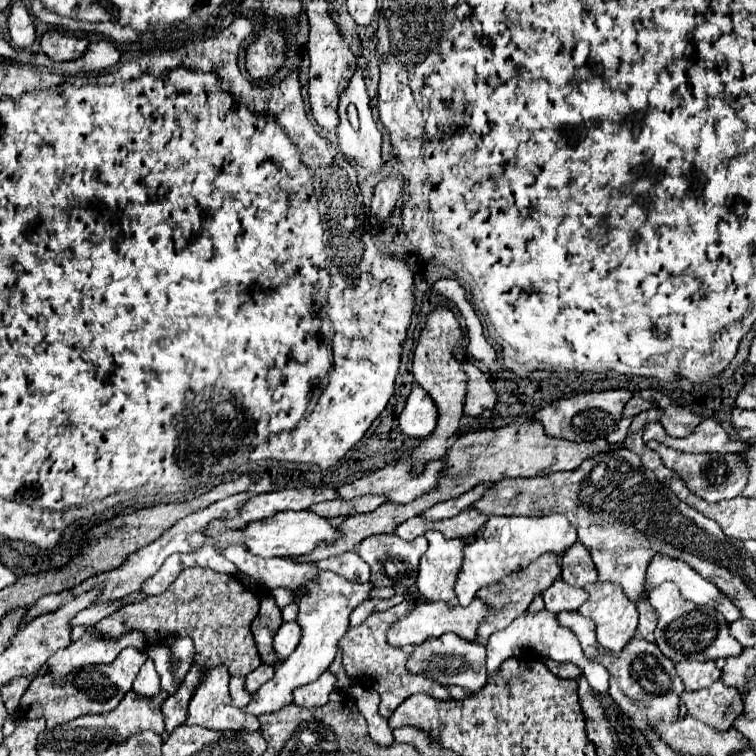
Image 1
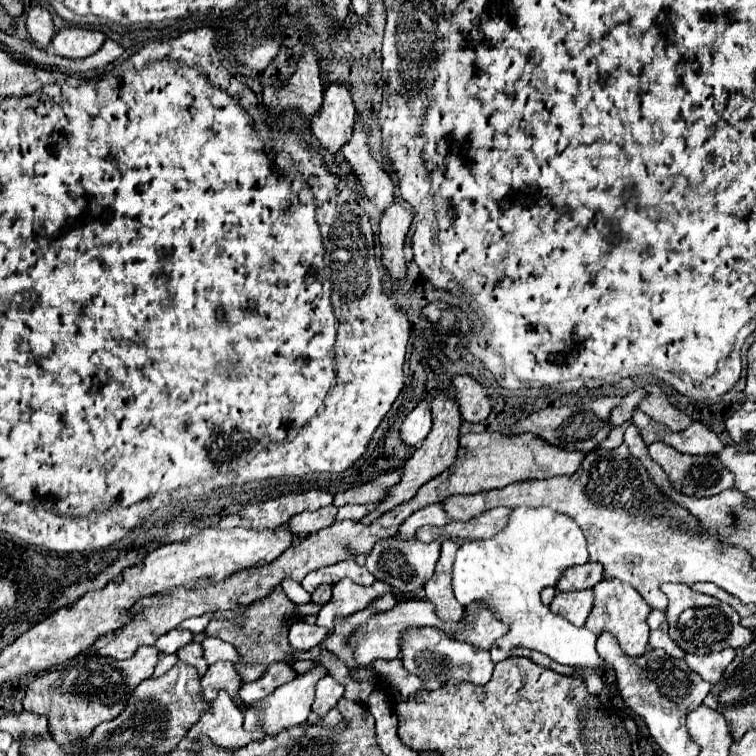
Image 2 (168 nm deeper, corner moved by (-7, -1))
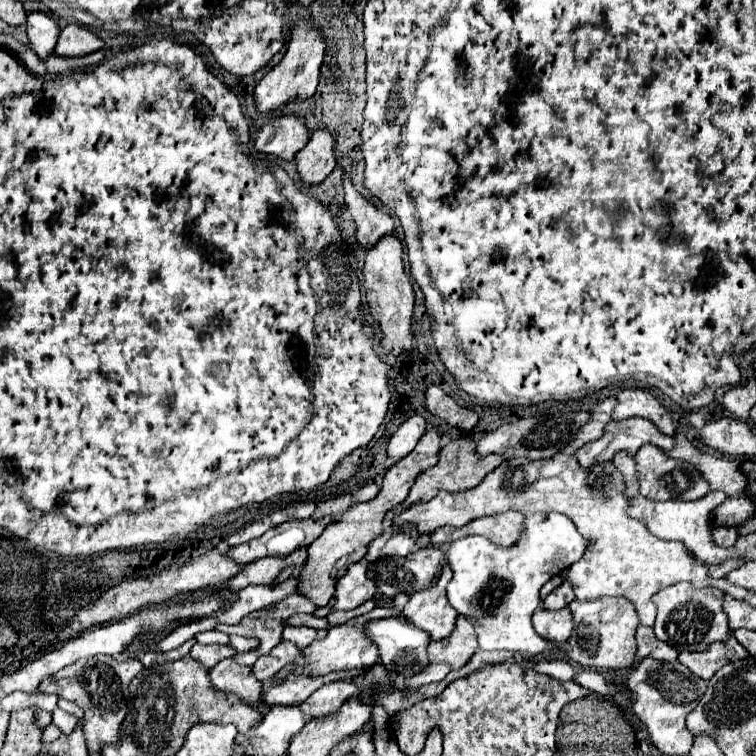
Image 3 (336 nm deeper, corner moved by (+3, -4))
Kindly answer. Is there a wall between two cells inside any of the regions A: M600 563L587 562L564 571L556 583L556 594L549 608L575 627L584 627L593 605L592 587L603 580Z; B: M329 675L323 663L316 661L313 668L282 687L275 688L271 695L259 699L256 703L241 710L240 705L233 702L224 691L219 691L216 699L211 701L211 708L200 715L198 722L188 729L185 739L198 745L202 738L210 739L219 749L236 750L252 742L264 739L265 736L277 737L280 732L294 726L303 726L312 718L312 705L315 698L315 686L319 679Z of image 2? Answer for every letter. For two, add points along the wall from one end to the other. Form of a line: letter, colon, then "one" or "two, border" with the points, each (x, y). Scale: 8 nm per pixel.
A: two, border (590, 590), (586, 588), (557, 592)
B: two, border (243, 710), (242, 727), (248, 731), (261, 730), (265, 735)

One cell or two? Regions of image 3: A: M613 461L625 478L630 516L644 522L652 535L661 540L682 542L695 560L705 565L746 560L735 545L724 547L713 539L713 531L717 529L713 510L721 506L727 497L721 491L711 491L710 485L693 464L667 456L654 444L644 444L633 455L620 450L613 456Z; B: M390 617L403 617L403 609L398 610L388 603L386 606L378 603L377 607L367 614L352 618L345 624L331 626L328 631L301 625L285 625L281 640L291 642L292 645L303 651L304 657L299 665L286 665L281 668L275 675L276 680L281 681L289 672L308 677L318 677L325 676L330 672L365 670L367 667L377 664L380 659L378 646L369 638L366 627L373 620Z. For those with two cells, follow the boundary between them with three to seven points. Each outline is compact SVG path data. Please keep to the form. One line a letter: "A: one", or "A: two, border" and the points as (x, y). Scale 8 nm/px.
A: two, border (633, 454), (639, 481), (638, 490), (650, 499), (690, 500), (698, 499), (710, 492)
B: two, border (328, 631), (323, 637), (310, 643), (303, 650)

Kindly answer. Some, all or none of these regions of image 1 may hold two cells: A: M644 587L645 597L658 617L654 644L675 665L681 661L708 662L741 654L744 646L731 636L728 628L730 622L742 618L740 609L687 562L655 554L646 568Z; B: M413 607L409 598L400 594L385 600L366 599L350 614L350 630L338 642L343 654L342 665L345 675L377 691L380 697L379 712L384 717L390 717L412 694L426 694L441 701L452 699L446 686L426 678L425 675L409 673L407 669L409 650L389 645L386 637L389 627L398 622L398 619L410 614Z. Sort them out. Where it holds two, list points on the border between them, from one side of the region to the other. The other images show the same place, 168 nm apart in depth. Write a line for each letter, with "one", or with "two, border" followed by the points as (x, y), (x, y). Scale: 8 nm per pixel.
A: two, border (645, 594), (663, 581), (672, 581), (685, 599), (714, 607), (728, 623)
B: two, border (406, 598), (389, 609), (373, 611), (358, 625), (350, 627)

